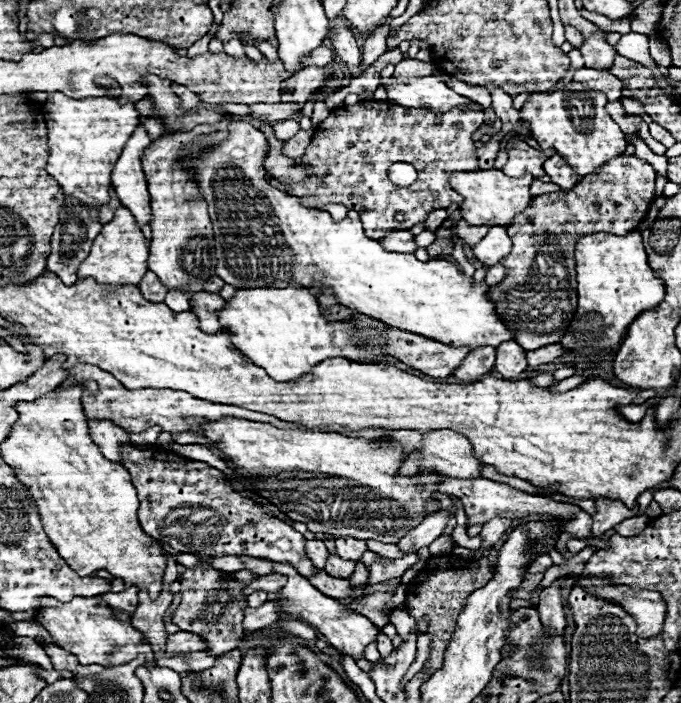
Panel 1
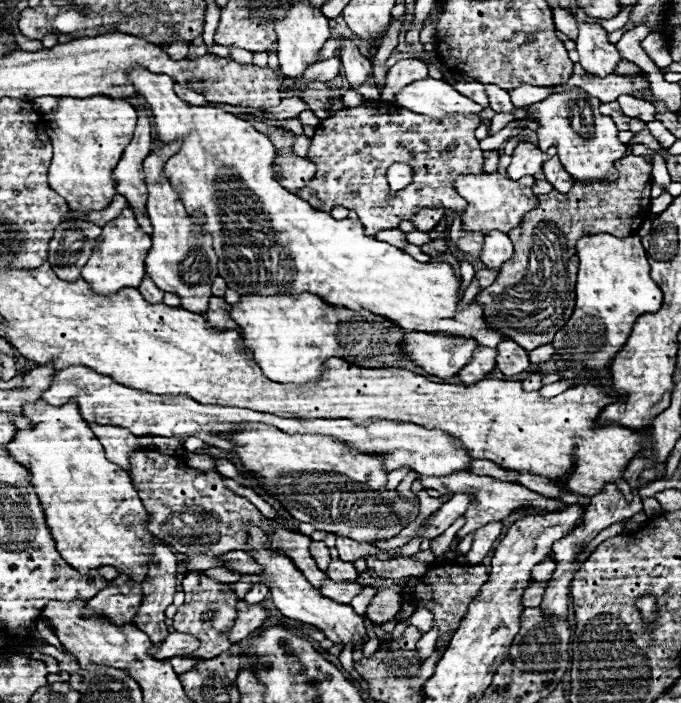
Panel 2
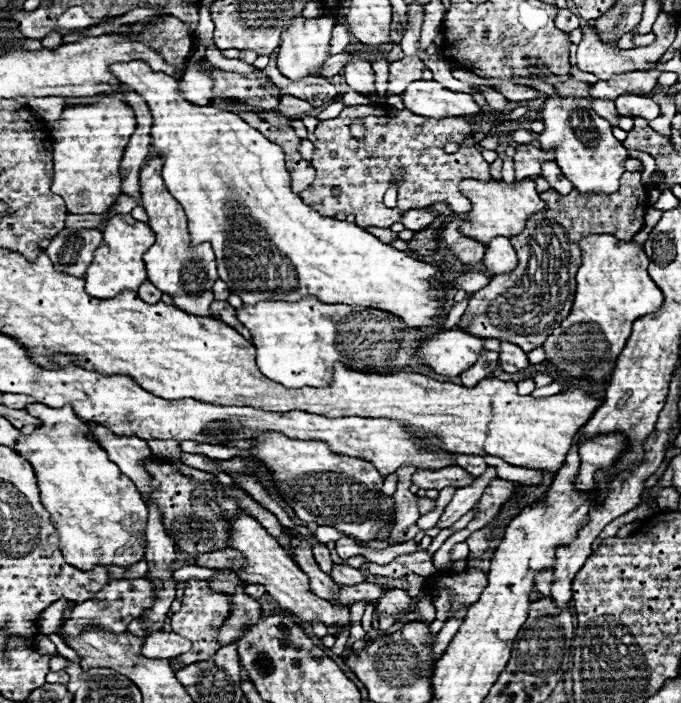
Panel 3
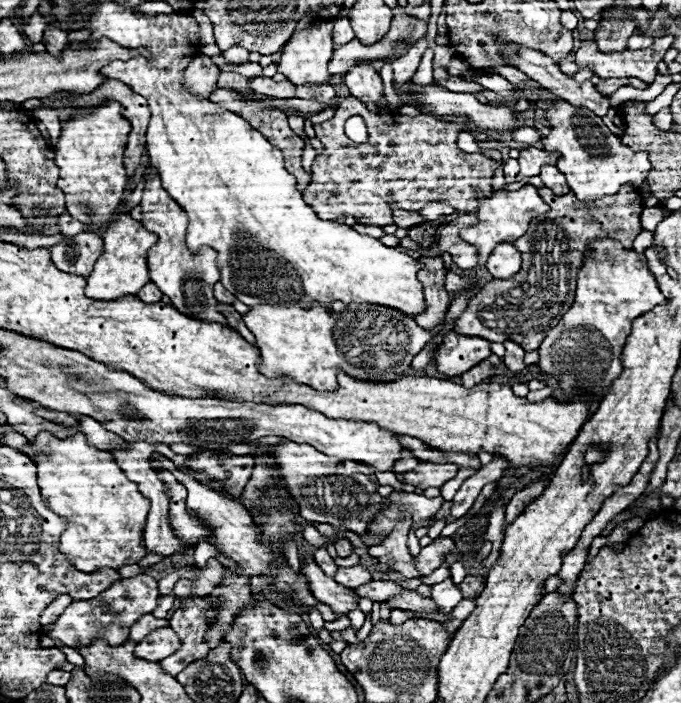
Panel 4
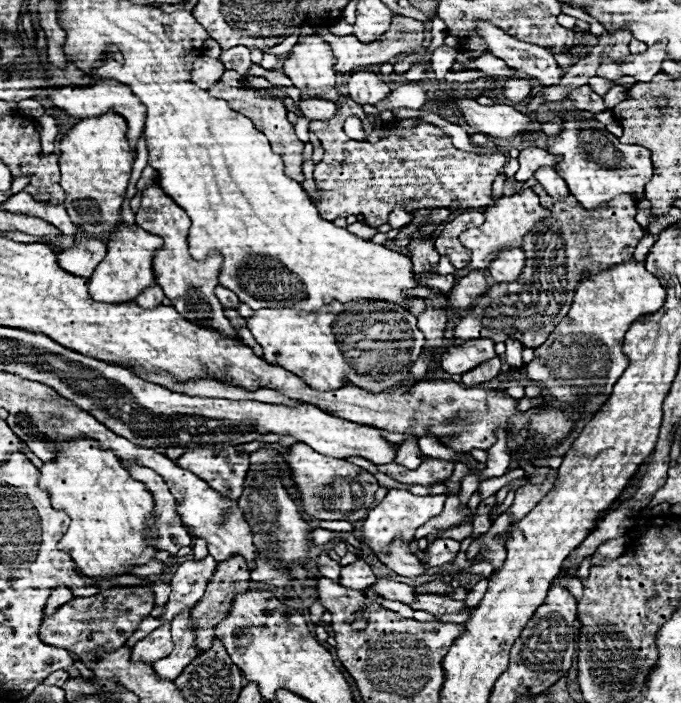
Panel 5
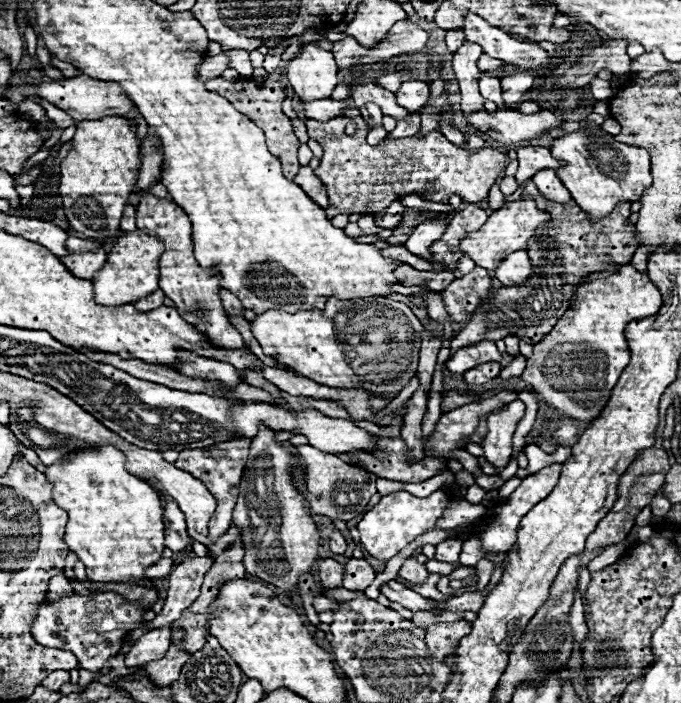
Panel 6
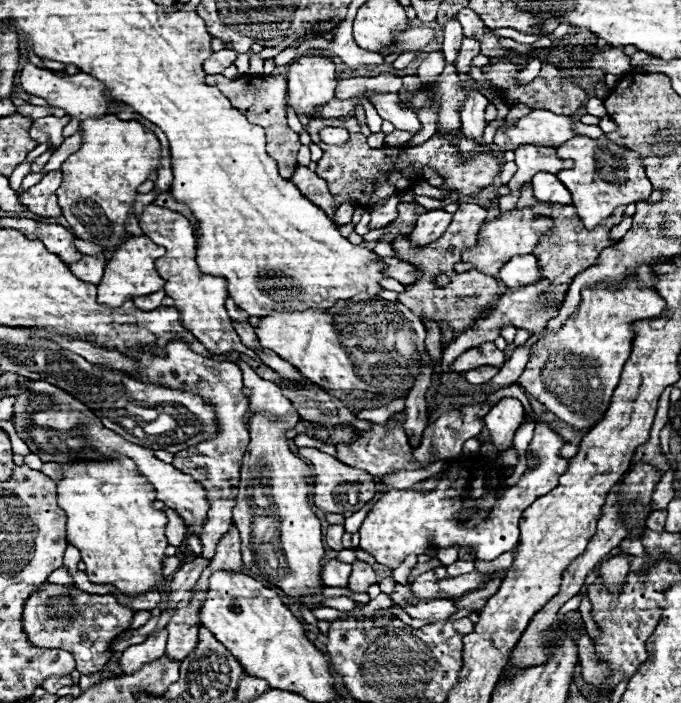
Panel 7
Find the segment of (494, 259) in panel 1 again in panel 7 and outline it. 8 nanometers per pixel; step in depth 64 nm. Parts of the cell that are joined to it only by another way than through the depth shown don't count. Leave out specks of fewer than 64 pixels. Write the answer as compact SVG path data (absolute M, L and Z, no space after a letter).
M520 254L512 258L504 268L500 268L500 280L508 288L520 288L540 280L540 268L532 254Z

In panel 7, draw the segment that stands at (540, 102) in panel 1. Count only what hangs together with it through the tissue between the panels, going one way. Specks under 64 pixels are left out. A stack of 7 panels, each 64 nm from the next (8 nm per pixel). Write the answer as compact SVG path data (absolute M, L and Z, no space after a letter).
M604 134L598 140L592 140L588 136L572 136L568 142L556 148L556 156L574 160L574 166L570 170L560 170L556 176L570 190L572 204L576 206L584 226L590 230L600 220L608 218L618 206L640 202L652 192L652 184L644 174L640 154L636 154L636 150L628 150L616 146L614 142L608 142Z

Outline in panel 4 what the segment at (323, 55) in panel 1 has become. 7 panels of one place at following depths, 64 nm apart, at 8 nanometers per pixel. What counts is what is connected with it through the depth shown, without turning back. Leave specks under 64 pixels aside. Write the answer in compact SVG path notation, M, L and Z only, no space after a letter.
M342 18L342 20L334 20L334 48L340 48L344 46L344 42L350 42L354 38L354 32L350 28L350 22L348 18Z

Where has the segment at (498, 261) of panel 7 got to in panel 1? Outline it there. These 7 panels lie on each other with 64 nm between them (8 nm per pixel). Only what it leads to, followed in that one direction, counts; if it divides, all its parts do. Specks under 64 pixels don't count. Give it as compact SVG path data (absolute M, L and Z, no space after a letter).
M490 168L490 170L474 170L474 172L452 172L450 174L450 186L456 190L462 198L464 204L460 206L462 218L470 224L484 224L488 220L496 220L496 226L508 226L516 214L528 208L532 196L528 192L530 182L534 178L530 174L522 174L520 178L506 176L502 170Z

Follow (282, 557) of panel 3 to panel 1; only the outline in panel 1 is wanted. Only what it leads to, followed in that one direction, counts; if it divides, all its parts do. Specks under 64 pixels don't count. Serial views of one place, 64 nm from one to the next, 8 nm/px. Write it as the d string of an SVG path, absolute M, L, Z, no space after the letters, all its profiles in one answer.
M276 562L274 564L274 572L288 576L288 584L278 592L278 602L280 602L282 610L286 610L290 616L302 618L308 624L312 624L314 628L318 628L320 634L328 640L328 644L334 646L342 656L352 656L354 660L364 658L366 646L378 640L378 634L380 634L378 626L374 626L368 618L364 618L360 614L348 612L346 606L340 604L340 602L336 602L334 598L328 598L328 596L320 594L320 590L316 590L308 582L308 578L304 578L302 574L298 574L298 570L292 564Z

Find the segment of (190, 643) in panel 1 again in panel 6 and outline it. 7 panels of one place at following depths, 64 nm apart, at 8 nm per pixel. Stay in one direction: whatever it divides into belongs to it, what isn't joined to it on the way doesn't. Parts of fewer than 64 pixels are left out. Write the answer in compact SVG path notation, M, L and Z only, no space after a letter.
M170 626L146 632L126 654L126 666L144 666L152 660L164 658L170 648Z

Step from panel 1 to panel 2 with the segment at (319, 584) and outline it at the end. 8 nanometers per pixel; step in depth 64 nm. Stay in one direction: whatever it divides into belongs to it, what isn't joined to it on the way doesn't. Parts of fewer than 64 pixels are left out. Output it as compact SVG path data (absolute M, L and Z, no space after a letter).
M330 578L324 580L324 586L320 588L320 592L326 596L326 598L332 598L340 604L350 604L350 600L360 594L362 586L356 584L356 582L332 582Z

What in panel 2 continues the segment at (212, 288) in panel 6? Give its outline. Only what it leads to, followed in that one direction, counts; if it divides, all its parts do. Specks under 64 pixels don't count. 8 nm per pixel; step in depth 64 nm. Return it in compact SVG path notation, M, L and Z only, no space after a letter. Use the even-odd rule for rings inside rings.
M176 142L168 146L158 146L150 150L148 158L144 160L144 174L148 186L148 216L154 226L152 234L152 248L146 256L146 272L152 276L156 286L164 292L174 292L182 298L182 308L190 312L204 312L208 310L208 298L212 296L210 284L214 282L216 274L216 254L212 250L212 236L202 234L202 220L192 218L184 204L180 202L180 194L168 182L164 174L164 166L172 154L176 154L180 146ZM210 236L210 238L208 238ZM206 242L206 246L202 246Z

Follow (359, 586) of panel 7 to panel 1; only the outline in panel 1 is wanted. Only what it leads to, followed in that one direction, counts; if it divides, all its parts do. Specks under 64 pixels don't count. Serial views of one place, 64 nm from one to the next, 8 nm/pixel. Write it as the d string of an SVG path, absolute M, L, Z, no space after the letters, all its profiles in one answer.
M330 554L324 570L334 578L348 578L354 572L354 566L356 566L354 560L342 560L338 554Z

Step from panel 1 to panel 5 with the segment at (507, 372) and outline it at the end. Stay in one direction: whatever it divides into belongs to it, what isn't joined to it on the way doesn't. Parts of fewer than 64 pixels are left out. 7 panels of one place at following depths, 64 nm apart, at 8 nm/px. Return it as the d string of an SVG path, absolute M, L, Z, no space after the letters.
M508 338L506 342L506 354L504 354L504 360L510 364L510 368L522 368L524 362L522 362L522 344L518 340L512 340Z

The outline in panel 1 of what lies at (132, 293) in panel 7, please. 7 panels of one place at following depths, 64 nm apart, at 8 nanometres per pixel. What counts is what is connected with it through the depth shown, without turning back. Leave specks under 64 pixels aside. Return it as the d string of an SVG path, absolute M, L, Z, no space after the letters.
M118 208L112 222L104 224L100 234L94 238L92 252L88 254L88 258L78 268L78 278L92 276L100 284L112 284L112 286L138 284L140 278L148 270L146 260L148 260L148 246L144 242L140 228L136 226L128 208Z

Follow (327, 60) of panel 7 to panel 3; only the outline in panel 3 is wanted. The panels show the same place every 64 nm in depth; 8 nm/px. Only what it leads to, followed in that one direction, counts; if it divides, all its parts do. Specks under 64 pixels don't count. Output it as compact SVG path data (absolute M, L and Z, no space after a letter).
M302 12L296 14L288 28L282 30L280 36L280 52L278 52L278 70L290 80L302 80L312 76L320 64L328 58L328 44L334 28L334 18L320 16L320 18L304 18Z

